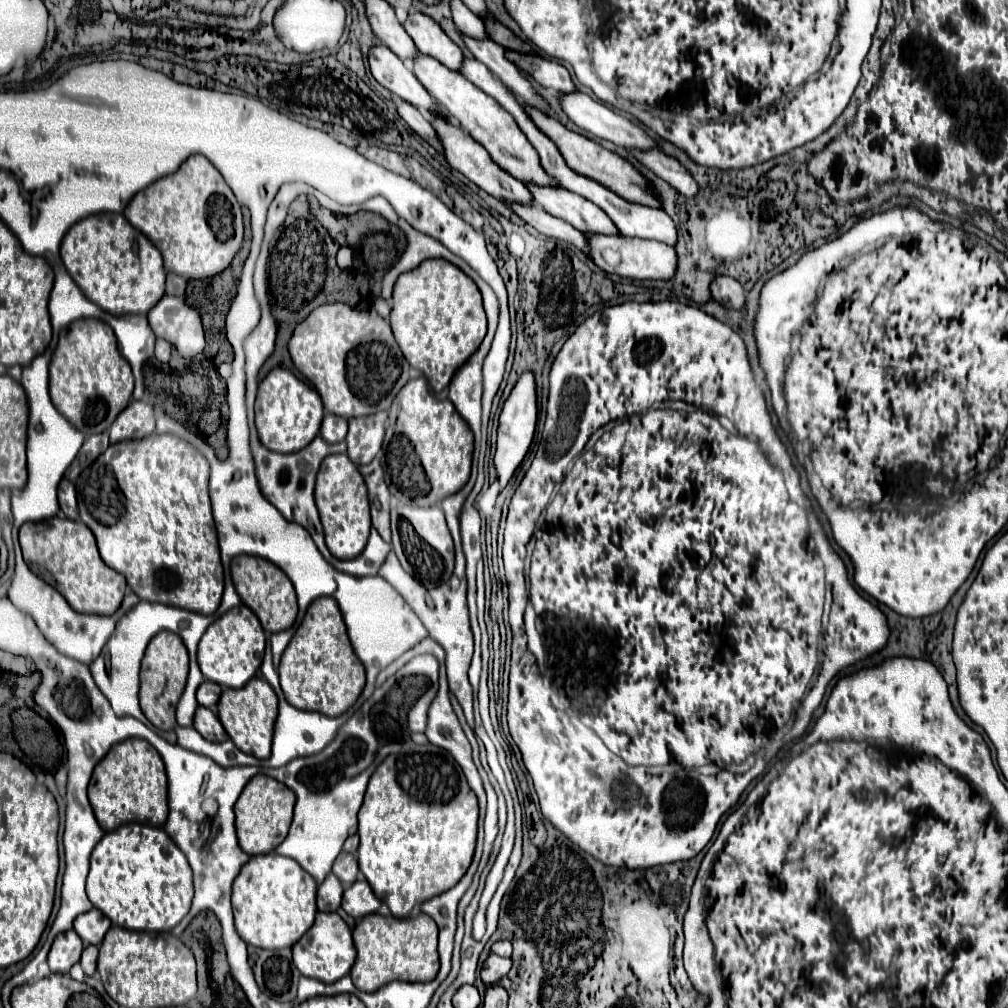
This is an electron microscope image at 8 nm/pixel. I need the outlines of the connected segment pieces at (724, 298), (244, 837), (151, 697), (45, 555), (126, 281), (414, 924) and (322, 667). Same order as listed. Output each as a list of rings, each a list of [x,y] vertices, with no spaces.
[[[716,278],[712,282],[712,298],[726,308],[740,310],[740,308],[744,308],[746,292],[744,292],[742,284],[734,278]]]
[[[256,774],[244,788],[244,792],[240,794],[234,812],[236,812],[236,830],[238,830],[238,842],[240,848],[254,856],[254,854],[268,854],[274,852],[276,846],[286,838],[290,822],[292,822],[292,810],[294,810],[294,802],[296,796],[294,792],[264,774]]]
[[[160,632],[156,634],[142,658],[140,666],[140,706],[146,718],[160,730],[174,730],[176,728],[176,704],[184,692],[188,676],[188,650],[182,638],[174,632]]]
[[[58,516],[42,522],[26,522],[20,528],[20,546],[30,570],[54,586],[76,612],[110,616],[120,608],[126,580],[102,562],[96,540],[84,522]]]
[[[94,214],[74,224],[62,240],[60,256],[84,296],[114,316],[146,314],[166,292],[160,250],[122,214]]]
[[[370,914],[354,928],[358,958],[350,970],[354,986],[362,992],[376,992],[388,982],[432,982],[440,970],[438,926],[428,914],[416,918],[396,918]]]
[[[324,596],[312,602],[294,638],[282,654],[278,676],[286,700],[300,710],[316,710],[326,716],[340,716],[358,700],[366,684],[366,670],[360,664],[360,658],[354,654],[342,612],[334,598]]]

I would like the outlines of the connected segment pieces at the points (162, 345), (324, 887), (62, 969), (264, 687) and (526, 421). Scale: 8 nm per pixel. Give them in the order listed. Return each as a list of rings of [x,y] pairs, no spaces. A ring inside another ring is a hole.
[[[158,338],[158,340],[156,340],[156,358],[158,358],[160,362],[168,362],[168,360],[170,360],[170,354],[172,354],[172,346],[170,346],[166,340]]]
[[[328,874],[326,880],[318,886],[318,910],[336,912],[342,902],[342,884],[334,874]]]
[[[68,930],[60,936],[56,936],[52,950],[48,954],[50,970],[58,972],[58,974],[68,974],[70,968],[80,960],[82,950],[84,950],[82,940],[80,940],[80,936],[76,936],[74,930]]]
[[[252,678],[246,686],[234,690],[226,688],[218,702],[218,716],[226,732],[230,734],[232,742],[246,754],[256,758],[270,758],[274,722],[278,716],[278,698],[272,686],[262,678]]]
[[[524,372],[516,386],[512,388],[510,396],[504,402],[502,414],[500,414],[500,424],[498,424],[498,444],[496,444],[496,472],[500,478],[500,484],[506,486],[508,480],[512,478],[514,470],[520,466],[522,458],[526,456],[534,430],[536,430],[536,420],[538,420],[538,402],[536,402],[536,378],[534,372]]]

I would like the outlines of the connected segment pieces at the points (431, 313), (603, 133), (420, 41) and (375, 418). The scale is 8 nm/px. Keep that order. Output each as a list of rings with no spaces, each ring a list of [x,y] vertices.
[[[432,258],[400,274],[392,302],[390,324],[404,358],[426,374],[434,392],[442,392],[486,336],[486,314],[478,286],[454,264]]]
[[[582,92],[562,94],[562,108],[564,108],[564,112],[568,114],[568,118],[574,124],[578,124],[580,128],[584,128],[584,130],[592,132],[594,136],[598,136],[602,140],[608,140],[608,142],[612,142],[616,146],[622,146],[626,150],[654,150],[654,148],[658,148],[658,144],[638,124],[634,124],[626,116],[610,110],[602,102],[592,100],[588,94],[582,94]]]
[[[412,12],[404,28],[422,54],[436,58],[440,64],[454,72],[460,72],[460,64],[464,62],[462,50],[444,34],[444,30],[430,16]]]
[[[376,412],[370,416],[348,420],[348,424],[350,424],[350,430],[346,436],[348,458],[356,466],[372,462],[374,456],[378,454],[378,450],[382,448],[386,420],[388,420],[386,412]]]

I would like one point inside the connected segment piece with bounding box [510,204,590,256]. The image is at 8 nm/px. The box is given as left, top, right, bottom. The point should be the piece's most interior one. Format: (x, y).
(545, 223)

